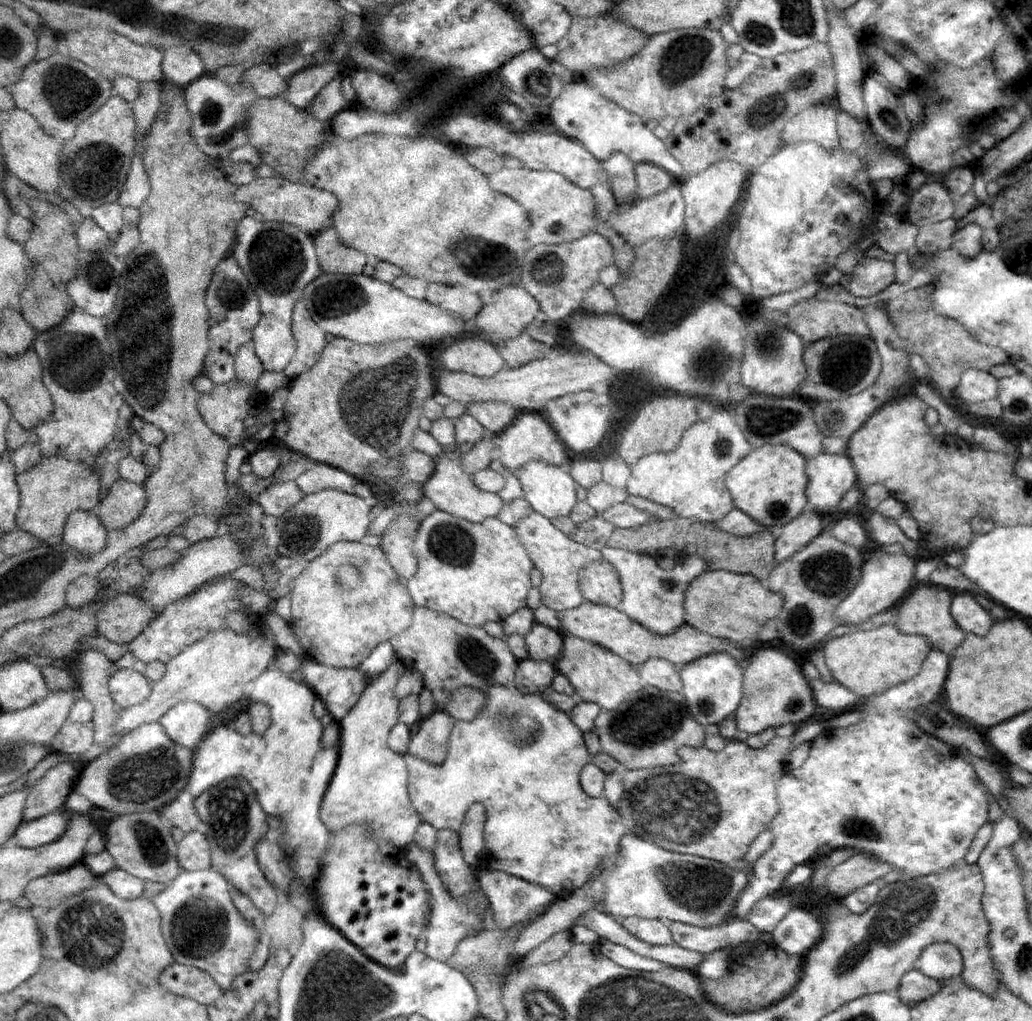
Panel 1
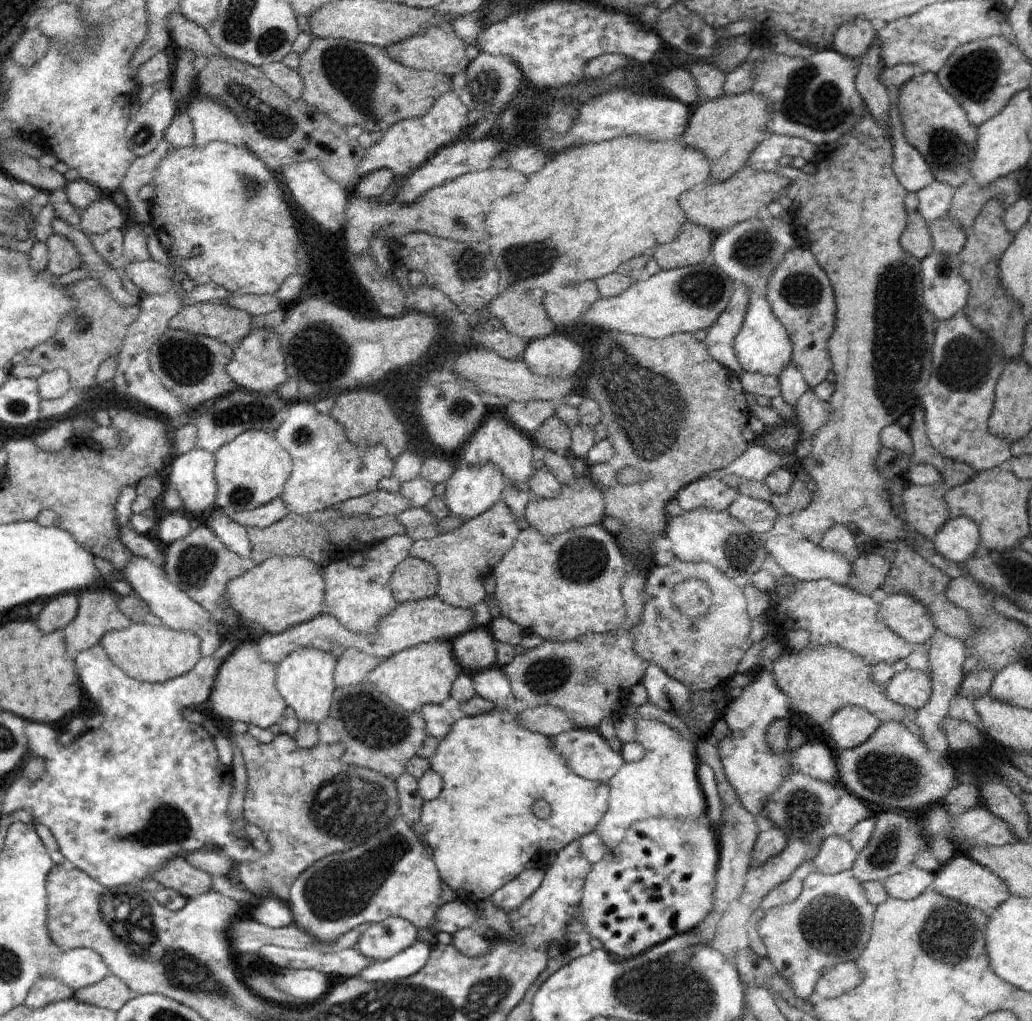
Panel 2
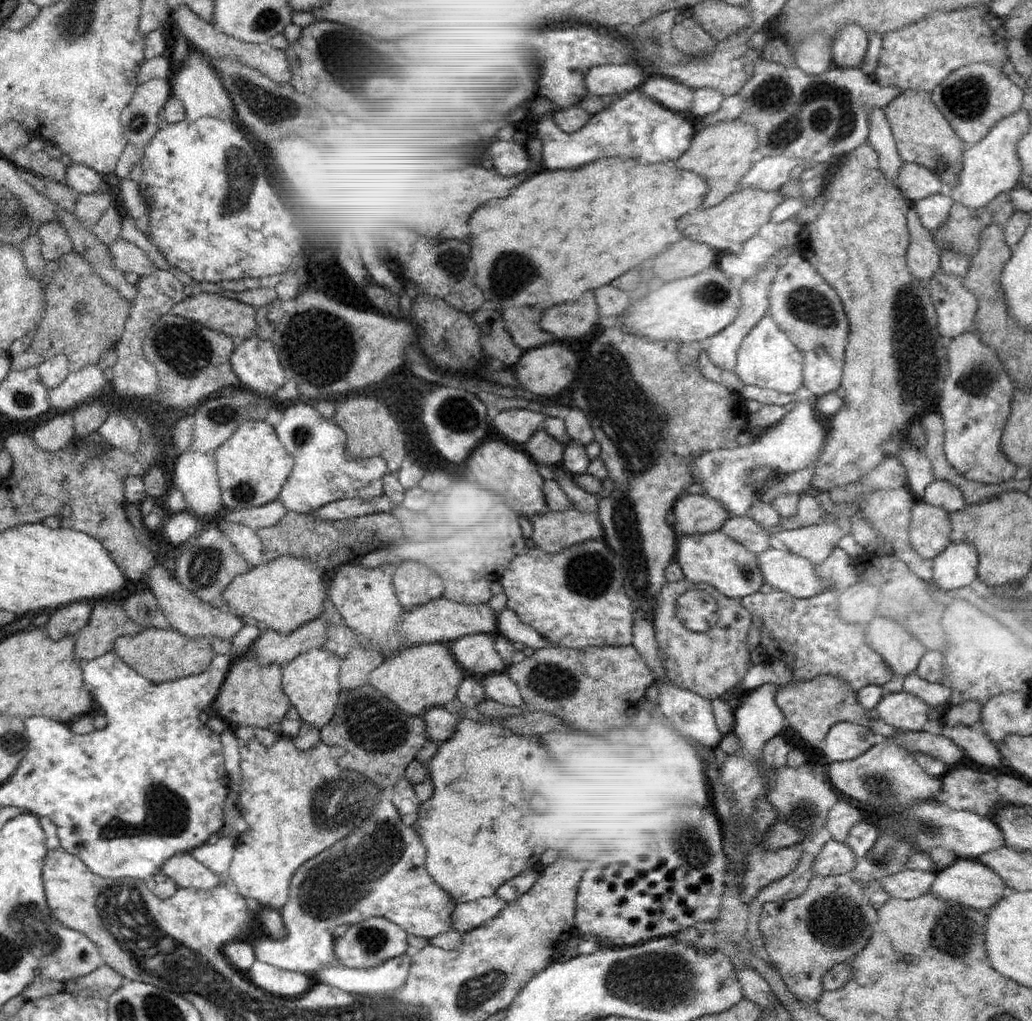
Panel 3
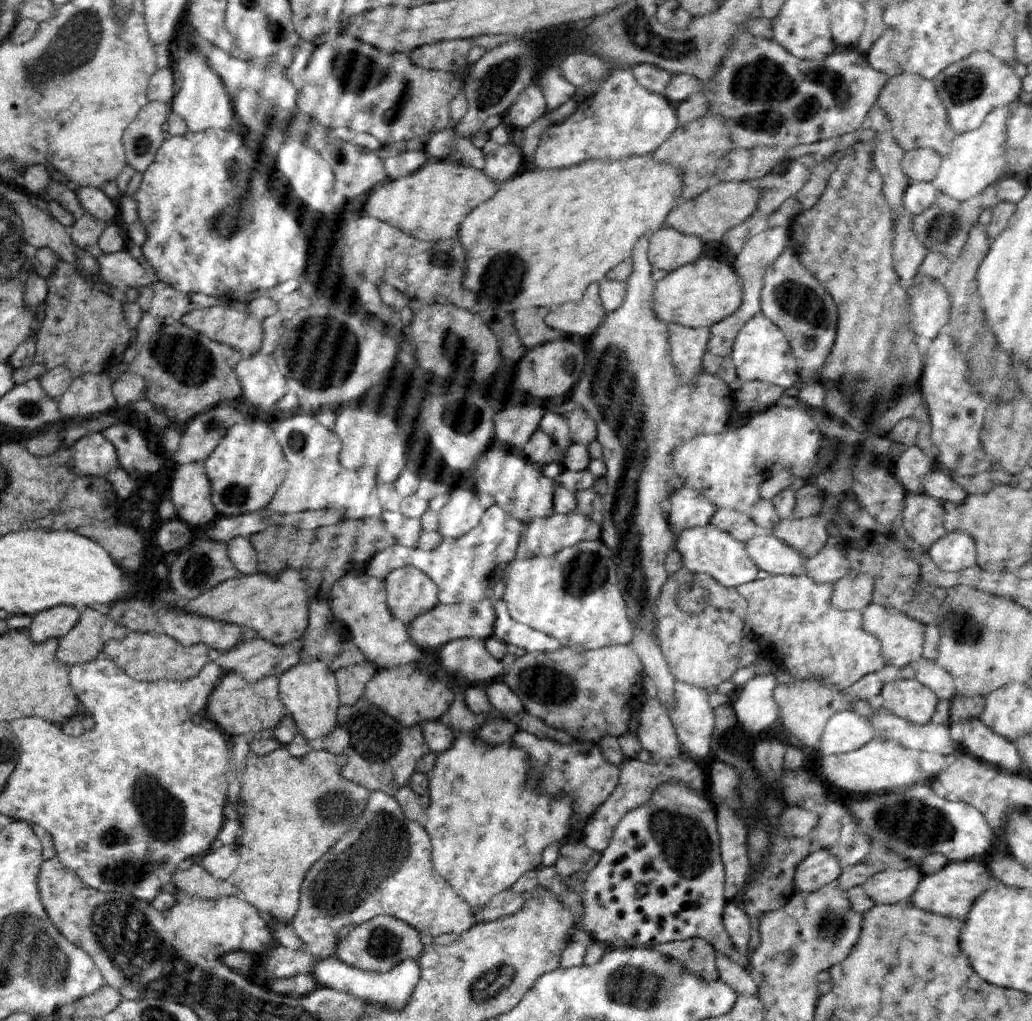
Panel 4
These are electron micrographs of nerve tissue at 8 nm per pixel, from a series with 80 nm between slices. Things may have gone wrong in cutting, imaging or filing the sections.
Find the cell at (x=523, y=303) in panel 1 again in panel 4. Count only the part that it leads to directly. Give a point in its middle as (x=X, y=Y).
(x=533, y=331)

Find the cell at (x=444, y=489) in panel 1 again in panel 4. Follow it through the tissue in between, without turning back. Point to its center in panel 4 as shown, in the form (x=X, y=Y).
(x=548, y=535)

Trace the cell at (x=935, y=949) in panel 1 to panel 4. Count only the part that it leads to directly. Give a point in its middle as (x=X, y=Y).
(x=11, y=959)

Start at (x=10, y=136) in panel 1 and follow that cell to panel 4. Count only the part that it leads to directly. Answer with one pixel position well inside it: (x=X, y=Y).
(x=977, y=159)

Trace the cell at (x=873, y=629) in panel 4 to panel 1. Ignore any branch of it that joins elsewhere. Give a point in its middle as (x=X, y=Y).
(x=121, y=618)

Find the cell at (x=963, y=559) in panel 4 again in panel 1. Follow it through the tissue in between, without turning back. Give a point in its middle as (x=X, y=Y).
(x=82, y=530)

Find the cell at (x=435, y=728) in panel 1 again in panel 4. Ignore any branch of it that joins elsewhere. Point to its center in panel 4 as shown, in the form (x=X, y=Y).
(x=578, y=769)

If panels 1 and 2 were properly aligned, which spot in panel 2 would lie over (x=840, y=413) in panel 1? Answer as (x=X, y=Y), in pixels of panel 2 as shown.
(x=189, y=408)

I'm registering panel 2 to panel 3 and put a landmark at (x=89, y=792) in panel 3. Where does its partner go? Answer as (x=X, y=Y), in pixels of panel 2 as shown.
(x=84, y=799)

